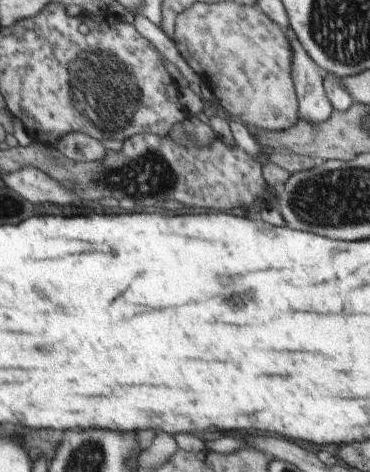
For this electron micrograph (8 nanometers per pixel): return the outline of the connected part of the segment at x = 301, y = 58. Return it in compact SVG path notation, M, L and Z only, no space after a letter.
M293 30L289 31L289 41L293 51L292 74L300 102L300 118L324 123L332 115L334 107L324 86L323 72Z

